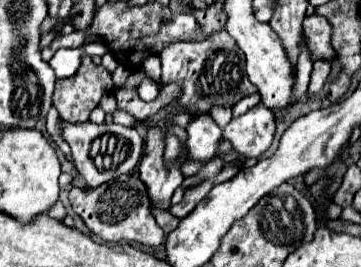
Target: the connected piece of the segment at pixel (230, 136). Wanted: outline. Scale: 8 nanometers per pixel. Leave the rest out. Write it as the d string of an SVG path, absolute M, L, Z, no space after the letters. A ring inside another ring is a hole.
M256 105L238 119L232 119L222 135L232 143L234 153L240 153L244 157L260 157L272 145L274 131L274 113L264 105Z

